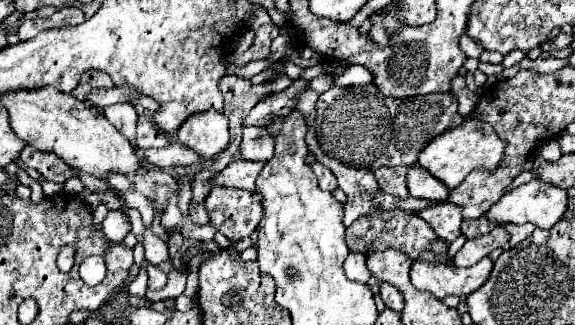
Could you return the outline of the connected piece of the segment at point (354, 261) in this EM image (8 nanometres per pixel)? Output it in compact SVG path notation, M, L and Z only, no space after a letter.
M349 253L347 261L345 261L345 275L351 279L351 281L359 281L359 283L367 283L371 273L365 265L365 255L363 253Z

